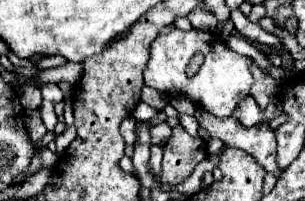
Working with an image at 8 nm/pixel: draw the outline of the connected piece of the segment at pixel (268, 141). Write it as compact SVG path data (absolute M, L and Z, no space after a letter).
M200 109L196 119L198 119L200 127L208 131L210 137L218 137L226 147L234 147L234 149L246 151L266 171L274 173L274 177L278 177L282 173L282 169L276 163L274 131L268 129L266 123L260 123L260 125L254 125L254 127L246 129L234 117L218 119L218 117L210 115L204 109Z

